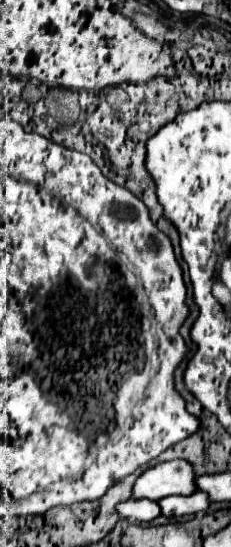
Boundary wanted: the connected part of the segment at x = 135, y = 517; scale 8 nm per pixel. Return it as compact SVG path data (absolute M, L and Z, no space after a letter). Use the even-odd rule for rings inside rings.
M128 499L124 503L118 503L116 511L122 519L128 519L132 523L146 523L160 515L158 503L148 499Z

